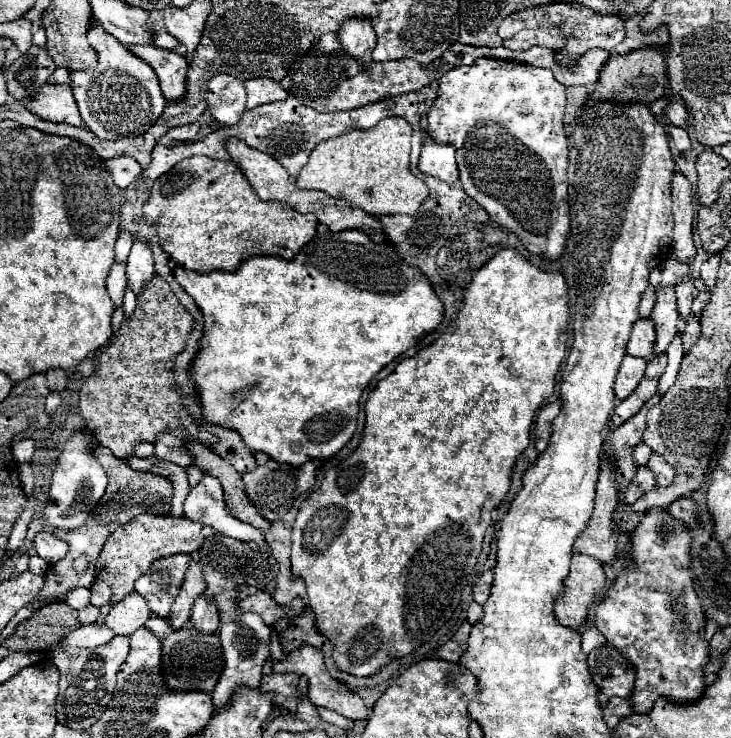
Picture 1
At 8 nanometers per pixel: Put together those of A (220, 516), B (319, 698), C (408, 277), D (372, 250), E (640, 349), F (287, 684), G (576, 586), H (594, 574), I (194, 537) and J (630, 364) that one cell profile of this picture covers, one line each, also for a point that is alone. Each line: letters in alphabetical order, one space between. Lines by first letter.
A
B
C D
E
F
G H
I
J

